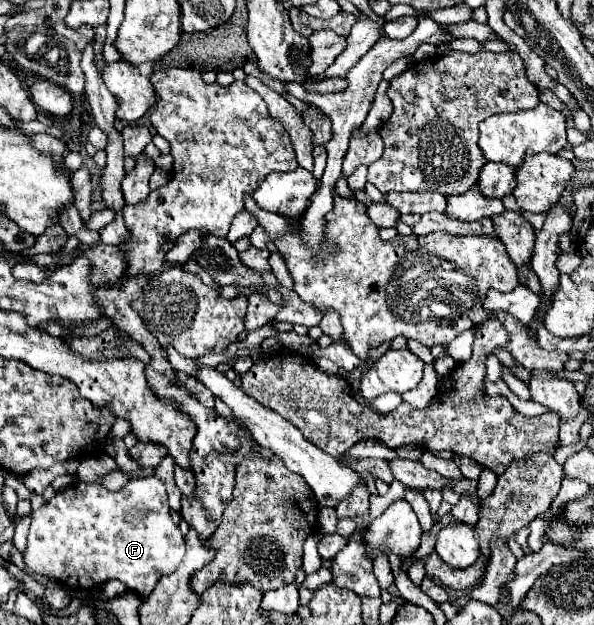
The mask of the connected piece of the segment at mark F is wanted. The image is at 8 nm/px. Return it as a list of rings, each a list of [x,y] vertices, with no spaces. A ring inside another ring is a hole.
[[[134,477],[118,491],[108,491],[98,483],[72,483],[58,491],[52,501],[44,503],[38,511],[32,511],[32,523],[28,531],[28,549],[24,553],[26,565],[40,575],[56,577],[60,583],[74,589],[96,589],[110,579],[118,579],[128,585],[132,593],[144,601],[160,577],[174,573],[184,557],[184,539],[174,525],[168,505],[168,493],[164,481],[158,477]]]

